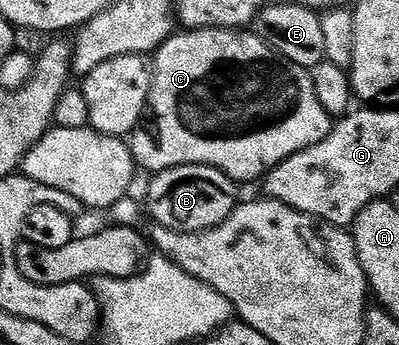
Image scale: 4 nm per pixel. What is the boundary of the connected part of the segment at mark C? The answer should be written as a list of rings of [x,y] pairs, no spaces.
[[[197,28],[172,35],[162,47],[156,49],[152,64],[152,89],[148,107],[144,109],[140,125],[132,131],[130,147],[137,165],[143,171],[145,168],[148,174],[165,172],[166,169],[174,168],[177,164],[209,164],[211,168],[227,174],[231,180],[243,182],[243,180],[257,179],[256,181],[259,181],[268,175],[268,171],[281,164],[286,158],[322,142],[322,138],[326,138],[332,132],[333,123],[333,117],[328,116],[326,110],[322,110],[322,102],[318,102],[318,94],[314,94],[311,71],[282,58],[282,54],[278,54],[273,48],[266,46],[266,42],[262,42],[262,38],[258,38],[255,31],[238,28]]]

